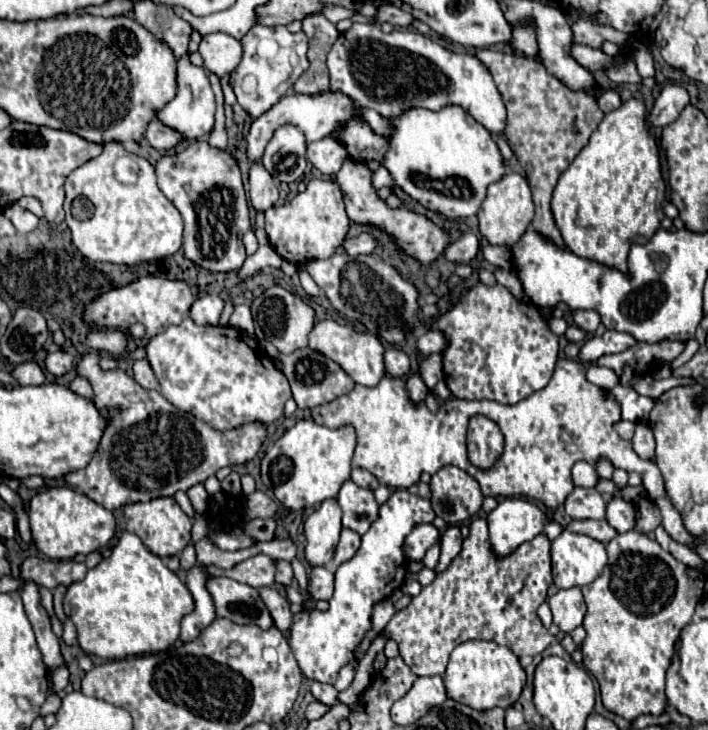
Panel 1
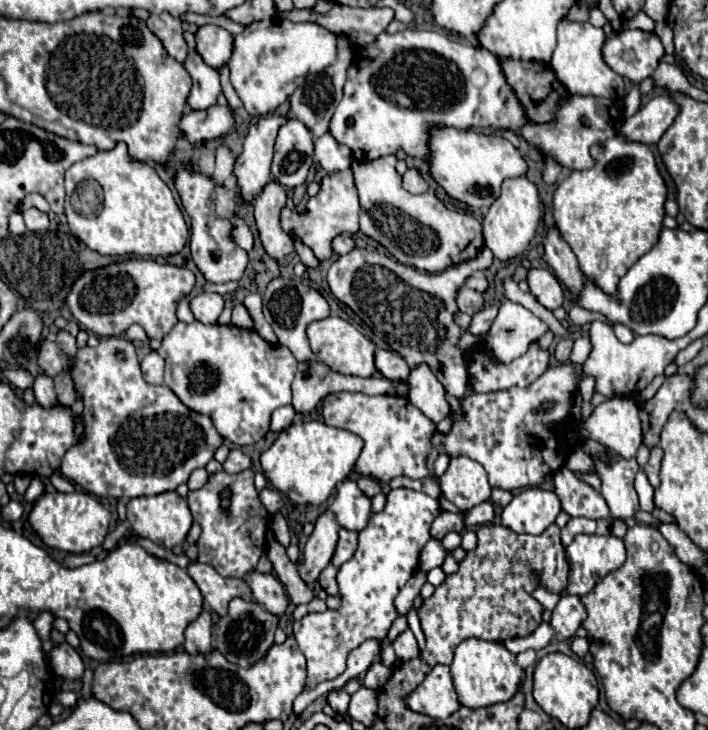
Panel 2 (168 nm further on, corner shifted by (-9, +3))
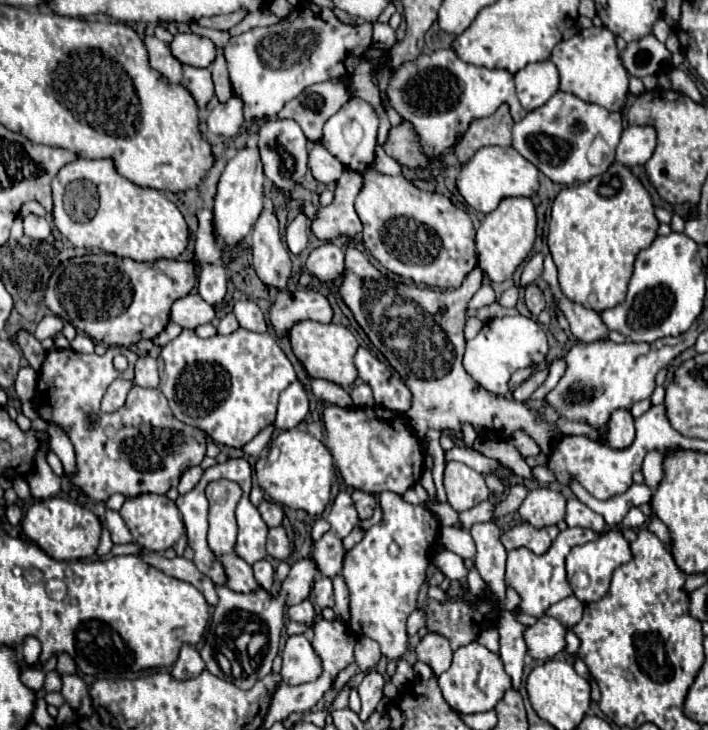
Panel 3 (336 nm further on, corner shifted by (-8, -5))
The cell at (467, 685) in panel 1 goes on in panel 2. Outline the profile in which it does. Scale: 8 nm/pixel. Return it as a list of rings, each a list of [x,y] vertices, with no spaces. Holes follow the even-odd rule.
[[[469,638],[461,642],[455,650],[451,676],[459,702],[467,708],[483,708],[497,702],[507,702],[519,690],[523,670],[515,662],[515,654],[511,654],[501,642]]]

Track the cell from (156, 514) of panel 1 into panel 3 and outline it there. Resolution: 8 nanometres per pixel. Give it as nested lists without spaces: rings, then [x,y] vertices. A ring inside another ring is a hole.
[[[142,494],[142,496],[130,498],[124,502],[120,516],[124,518],[134,542],[138,542],[142,548],[146,548],[150,552],[164,552],[164,550],[172,548],[180,540],[180,536],[186,532],[186,526],[182,524],[178,506],[168,496]]]

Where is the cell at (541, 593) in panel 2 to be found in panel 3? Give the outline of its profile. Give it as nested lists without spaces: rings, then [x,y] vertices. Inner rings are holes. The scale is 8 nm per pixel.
[[[608,530],[604,532],[596,542],[588,542],[588,544],[582,544],[582,546],[574,546],[566,558],[566,572],[568,572],[568,582],[574,590],[574,596],[584,602],[584,604],[590,604],[590,602],[596,602],[600,600],[606,592],[608,592],[608,586],[610,586],[610,578],[612,578],[612,572],[630,562],[632,554],[630,554],[630,544],[624,540],[622,532],[620,530]]]

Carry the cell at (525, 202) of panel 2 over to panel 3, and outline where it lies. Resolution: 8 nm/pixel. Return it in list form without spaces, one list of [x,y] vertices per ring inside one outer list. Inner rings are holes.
[[[504,198],[498,208],[486,214],[484,222],[476,232],[476,252],[478,252],[478,266],[484,274],[490,276],[492,282],[504,282],[514,274],[514,270],[526,260],[534,246],[536,238],[536,210],[530,198]]]

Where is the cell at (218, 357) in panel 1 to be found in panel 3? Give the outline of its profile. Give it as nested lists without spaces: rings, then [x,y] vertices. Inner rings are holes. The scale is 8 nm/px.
[[[244,328],[222,336],[216,334],[212,338],[200,338],[194,330],[182,330],[178,338],[162,348],[158,358],[160,366],[160,390],[168,398],[168,404],[178,420],[190,426],[202,428],[216,444],[224,444],[228,448],[244,448],[262,428],[276,420],[276,406],[280,392],[296,380],[296,372],[292,362],[286,358],[282,348],[278,346],[272,334],[256,334]]]

